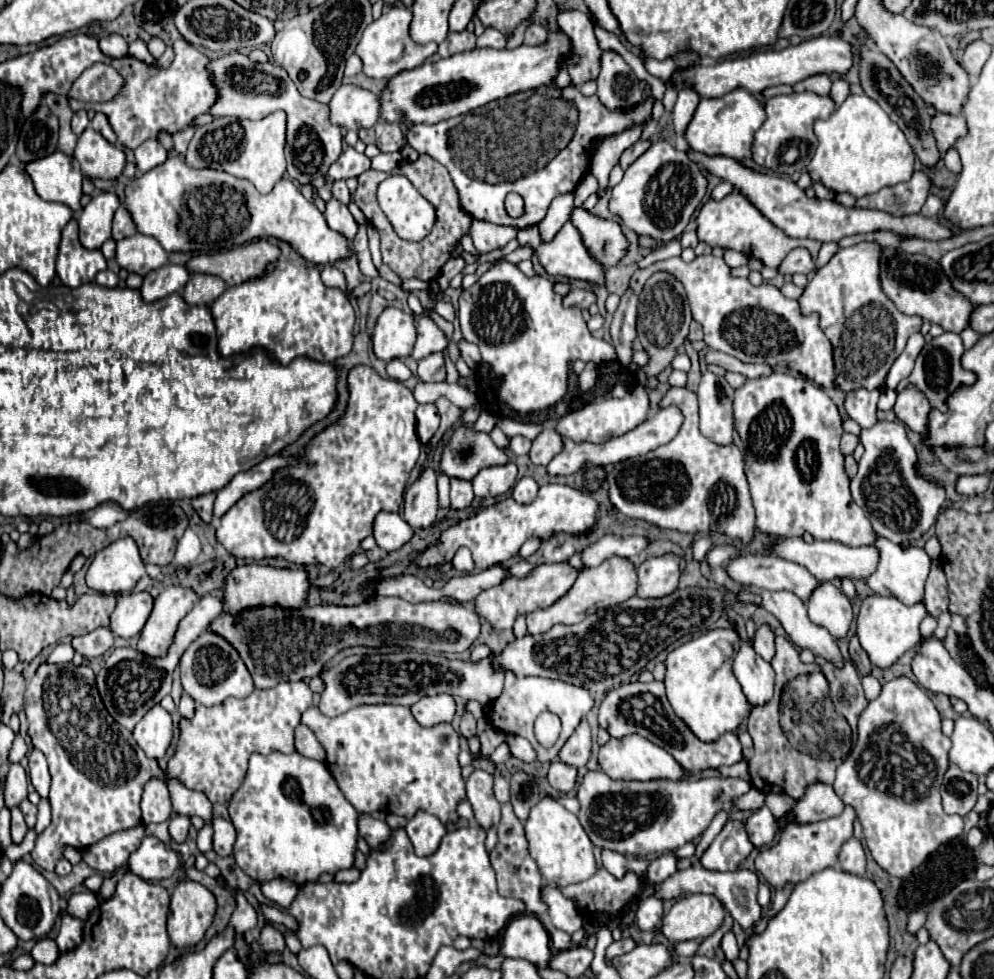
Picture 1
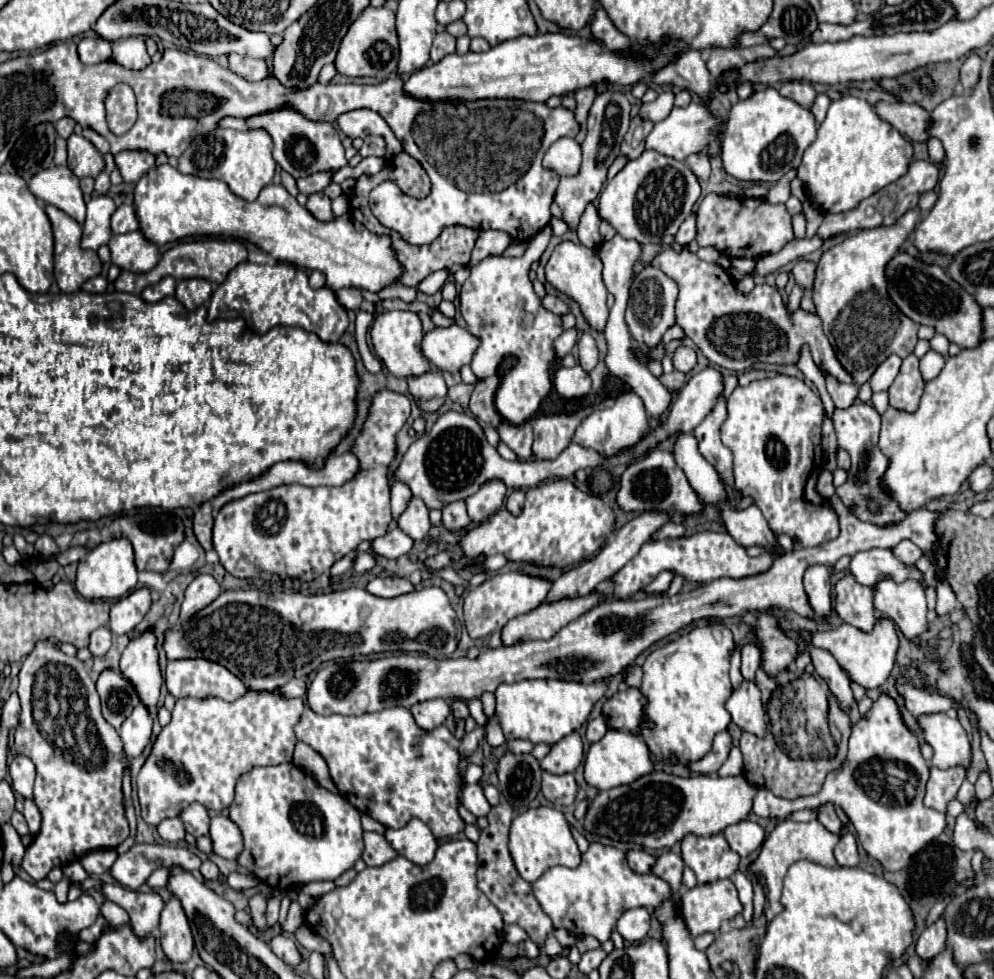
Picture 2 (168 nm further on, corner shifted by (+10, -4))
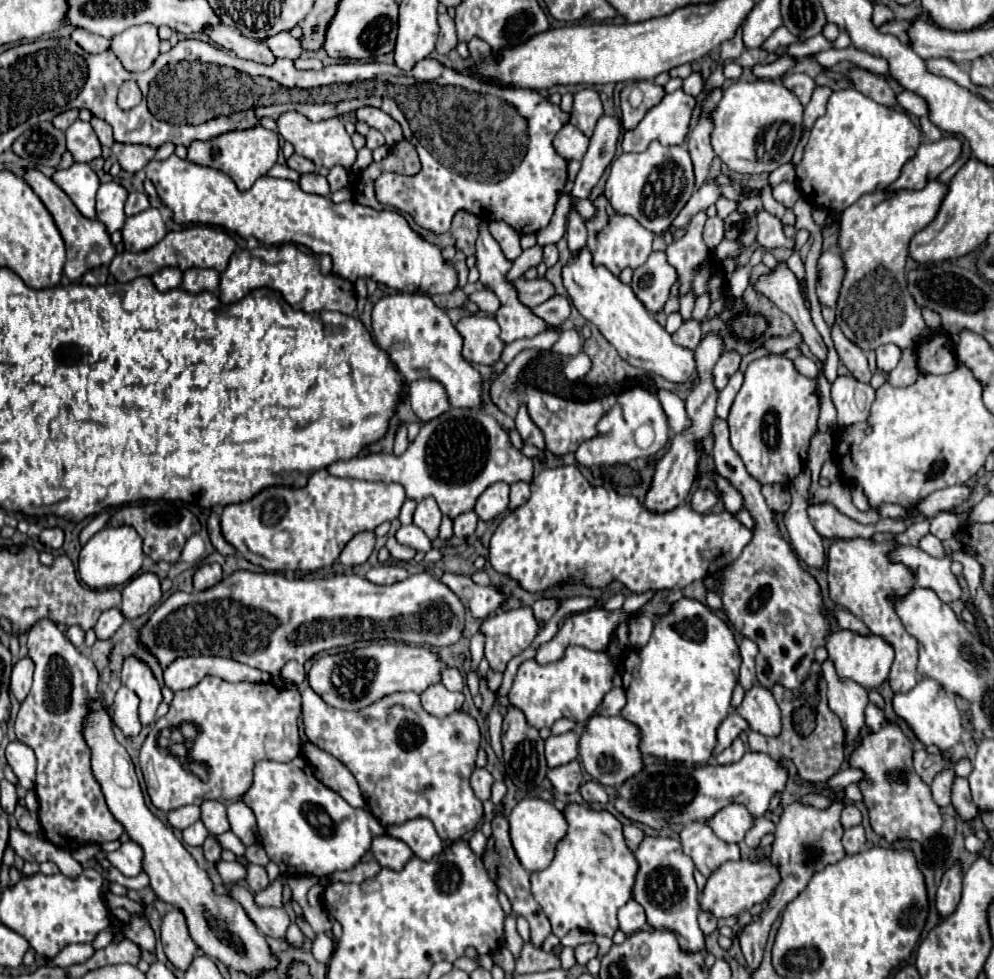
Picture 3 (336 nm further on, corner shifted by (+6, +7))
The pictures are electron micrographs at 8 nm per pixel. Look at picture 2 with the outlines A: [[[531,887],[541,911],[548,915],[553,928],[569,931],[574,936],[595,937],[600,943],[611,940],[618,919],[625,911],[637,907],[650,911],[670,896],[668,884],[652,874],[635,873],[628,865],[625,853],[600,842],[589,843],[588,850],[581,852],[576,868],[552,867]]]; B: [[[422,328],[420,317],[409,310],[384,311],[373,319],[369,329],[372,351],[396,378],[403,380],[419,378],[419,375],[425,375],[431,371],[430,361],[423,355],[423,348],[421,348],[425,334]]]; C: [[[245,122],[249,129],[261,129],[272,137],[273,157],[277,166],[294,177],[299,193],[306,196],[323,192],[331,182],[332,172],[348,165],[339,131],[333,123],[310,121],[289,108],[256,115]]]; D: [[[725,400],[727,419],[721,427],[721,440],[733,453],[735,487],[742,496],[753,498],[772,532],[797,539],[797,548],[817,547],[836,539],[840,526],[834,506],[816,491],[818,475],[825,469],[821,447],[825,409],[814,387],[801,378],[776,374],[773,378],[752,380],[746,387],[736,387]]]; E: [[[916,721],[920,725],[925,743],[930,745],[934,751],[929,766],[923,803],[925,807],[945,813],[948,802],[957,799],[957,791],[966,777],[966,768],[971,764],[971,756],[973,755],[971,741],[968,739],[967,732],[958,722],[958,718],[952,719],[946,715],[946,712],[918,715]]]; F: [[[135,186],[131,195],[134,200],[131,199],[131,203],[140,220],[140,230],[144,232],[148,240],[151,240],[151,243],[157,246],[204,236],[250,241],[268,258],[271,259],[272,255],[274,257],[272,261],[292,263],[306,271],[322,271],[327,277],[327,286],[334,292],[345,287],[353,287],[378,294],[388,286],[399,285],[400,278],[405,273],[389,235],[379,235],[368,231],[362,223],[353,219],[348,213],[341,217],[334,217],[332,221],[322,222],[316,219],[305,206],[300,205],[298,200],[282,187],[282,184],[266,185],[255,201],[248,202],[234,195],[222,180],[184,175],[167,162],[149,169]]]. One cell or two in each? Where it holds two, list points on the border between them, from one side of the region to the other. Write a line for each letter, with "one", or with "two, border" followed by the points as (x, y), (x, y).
A: one
B: one
C: two, border (331, 172), (312, 172), (306, 176), (294, 179)
D: one
E: two, border (930, 765), (943, 769), (960, 763), (965, 768)
F: one

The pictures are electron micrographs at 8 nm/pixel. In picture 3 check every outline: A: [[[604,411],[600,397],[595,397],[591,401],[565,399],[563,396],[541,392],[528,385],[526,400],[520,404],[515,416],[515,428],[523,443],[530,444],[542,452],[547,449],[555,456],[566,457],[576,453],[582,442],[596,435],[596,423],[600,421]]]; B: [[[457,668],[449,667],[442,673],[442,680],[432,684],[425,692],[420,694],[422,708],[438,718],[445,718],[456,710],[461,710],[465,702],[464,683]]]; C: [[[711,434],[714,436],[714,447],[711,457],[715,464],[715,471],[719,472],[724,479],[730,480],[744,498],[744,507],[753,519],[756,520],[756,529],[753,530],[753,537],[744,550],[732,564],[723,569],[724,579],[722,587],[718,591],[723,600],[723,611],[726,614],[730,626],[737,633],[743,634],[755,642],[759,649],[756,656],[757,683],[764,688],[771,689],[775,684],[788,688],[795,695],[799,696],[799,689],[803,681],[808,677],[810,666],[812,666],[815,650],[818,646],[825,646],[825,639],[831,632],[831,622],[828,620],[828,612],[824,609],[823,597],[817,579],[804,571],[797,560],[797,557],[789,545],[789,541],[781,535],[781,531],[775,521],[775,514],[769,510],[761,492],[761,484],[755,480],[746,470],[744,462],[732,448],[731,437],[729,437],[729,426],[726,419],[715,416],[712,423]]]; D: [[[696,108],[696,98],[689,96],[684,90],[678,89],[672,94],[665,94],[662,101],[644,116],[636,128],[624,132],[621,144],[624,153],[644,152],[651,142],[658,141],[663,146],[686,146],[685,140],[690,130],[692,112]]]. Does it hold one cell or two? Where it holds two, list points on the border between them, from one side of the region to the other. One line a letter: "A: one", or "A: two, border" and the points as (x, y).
A: two, border (526, 400), (527, 414), (541, 432), (545, 448)
B: two, border (441, 680), (441, 683), (446, 688), (452, 691), (463, 692)
C: one
D: one

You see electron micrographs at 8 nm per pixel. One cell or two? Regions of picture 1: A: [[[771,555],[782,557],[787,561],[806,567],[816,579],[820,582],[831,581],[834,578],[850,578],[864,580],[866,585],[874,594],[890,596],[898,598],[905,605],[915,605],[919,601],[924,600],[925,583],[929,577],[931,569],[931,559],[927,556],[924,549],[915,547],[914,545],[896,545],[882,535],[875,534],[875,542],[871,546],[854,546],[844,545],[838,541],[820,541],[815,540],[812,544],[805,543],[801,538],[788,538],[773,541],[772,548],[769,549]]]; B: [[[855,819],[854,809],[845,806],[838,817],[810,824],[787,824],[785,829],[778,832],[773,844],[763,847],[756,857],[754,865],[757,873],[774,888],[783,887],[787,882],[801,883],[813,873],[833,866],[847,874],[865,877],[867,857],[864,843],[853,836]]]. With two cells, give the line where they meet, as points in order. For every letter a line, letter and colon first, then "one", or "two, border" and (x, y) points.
A: two, border (873, 545), (878, 553), (876, 568), (865, 580)
B: two, border (852, 835), (840, 847), (836, 857), (836, 866)

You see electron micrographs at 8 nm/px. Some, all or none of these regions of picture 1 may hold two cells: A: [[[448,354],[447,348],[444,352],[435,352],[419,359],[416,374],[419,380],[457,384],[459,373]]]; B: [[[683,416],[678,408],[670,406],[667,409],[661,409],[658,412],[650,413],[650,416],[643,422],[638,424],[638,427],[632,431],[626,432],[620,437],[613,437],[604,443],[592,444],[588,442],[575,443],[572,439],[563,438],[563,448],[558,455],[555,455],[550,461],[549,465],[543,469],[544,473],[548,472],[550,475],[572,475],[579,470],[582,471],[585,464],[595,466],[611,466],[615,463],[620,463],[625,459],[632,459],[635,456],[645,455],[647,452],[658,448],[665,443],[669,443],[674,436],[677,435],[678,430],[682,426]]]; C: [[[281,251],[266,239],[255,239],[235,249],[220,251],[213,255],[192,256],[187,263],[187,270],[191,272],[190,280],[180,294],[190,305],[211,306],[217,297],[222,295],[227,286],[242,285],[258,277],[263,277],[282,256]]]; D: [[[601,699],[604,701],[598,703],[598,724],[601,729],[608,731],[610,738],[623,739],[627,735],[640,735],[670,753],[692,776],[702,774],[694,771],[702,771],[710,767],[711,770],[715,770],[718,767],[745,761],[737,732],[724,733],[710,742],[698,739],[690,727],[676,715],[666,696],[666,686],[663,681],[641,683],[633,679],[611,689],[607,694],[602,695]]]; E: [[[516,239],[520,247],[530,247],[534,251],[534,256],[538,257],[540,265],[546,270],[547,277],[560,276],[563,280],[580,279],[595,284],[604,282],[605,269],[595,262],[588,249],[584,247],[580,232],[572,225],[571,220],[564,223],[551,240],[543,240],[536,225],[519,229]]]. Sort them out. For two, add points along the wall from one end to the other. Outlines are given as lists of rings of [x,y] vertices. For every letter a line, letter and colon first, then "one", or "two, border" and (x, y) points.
A: two, border (443, 352), (444, 368), (446, 370), (445, 381)
B: one
C: two, border (191, 274), (194, 272), (216, 274), (227, 285)
D: one
E: one

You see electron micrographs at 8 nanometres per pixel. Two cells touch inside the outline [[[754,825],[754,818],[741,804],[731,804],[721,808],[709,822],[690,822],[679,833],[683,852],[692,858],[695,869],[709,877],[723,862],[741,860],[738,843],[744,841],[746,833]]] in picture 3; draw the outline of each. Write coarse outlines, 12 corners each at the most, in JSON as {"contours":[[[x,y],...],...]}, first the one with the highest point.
{"contours":[[[731,804],[709,820],[718,838],[738,844],[754,825],[741,804]],[[707,822],[679,833],[683,852],[709,877],[723,862],[741,860],[738,844]]]}

